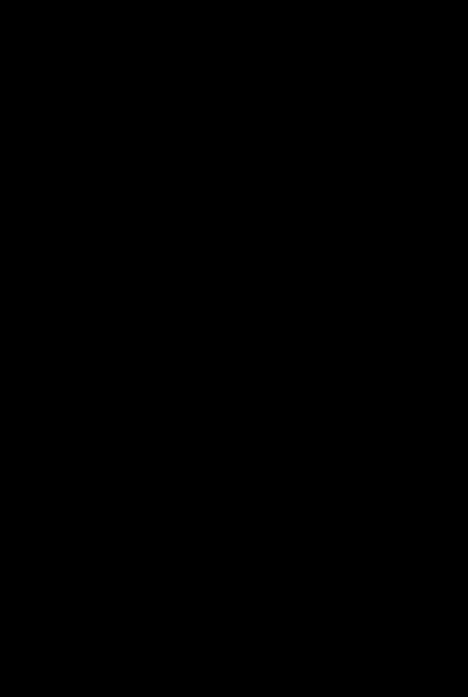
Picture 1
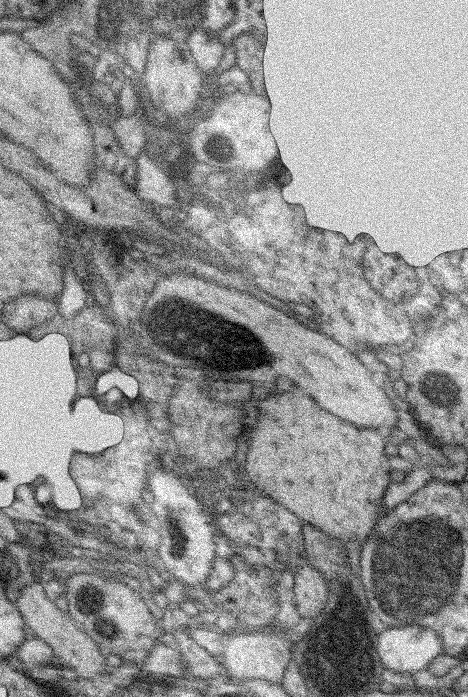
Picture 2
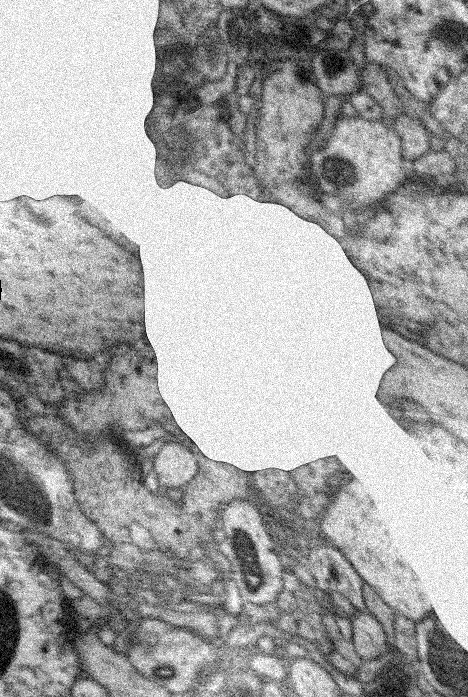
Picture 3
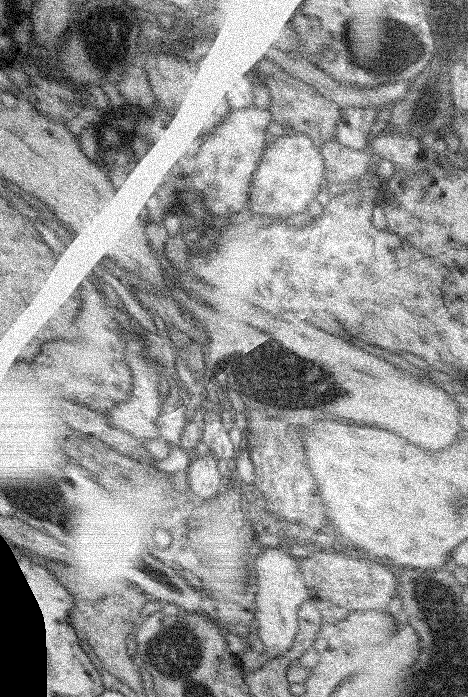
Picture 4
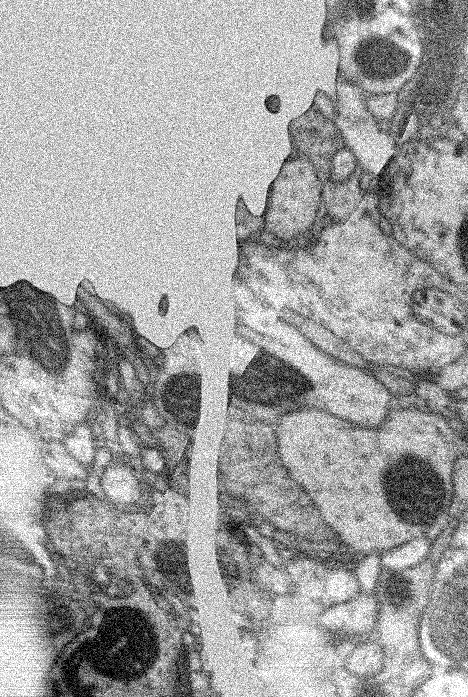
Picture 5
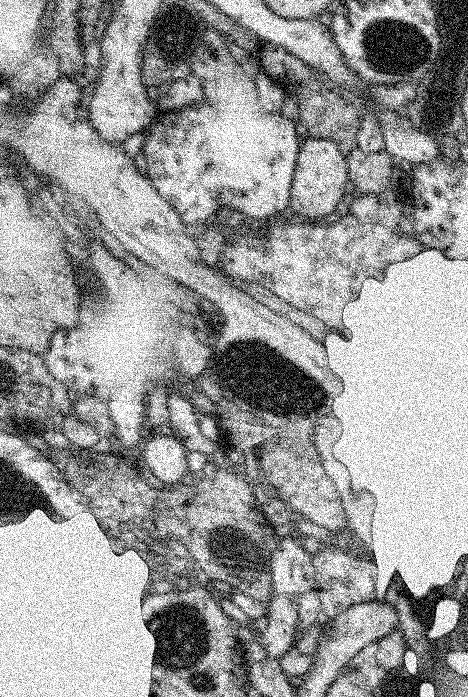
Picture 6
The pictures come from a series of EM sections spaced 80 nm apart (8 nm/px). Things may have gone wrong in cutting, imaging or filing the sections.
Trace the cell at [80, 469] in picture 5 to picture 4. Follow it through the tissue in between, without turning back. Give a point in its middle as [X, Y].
[85, 420]

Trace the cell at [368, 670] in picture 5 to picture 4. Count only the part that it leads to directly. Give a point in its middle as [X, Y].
[402, 650]

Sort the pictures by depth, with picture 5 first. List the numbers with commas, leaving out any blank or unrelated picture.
5, 6, 4, 2, 3

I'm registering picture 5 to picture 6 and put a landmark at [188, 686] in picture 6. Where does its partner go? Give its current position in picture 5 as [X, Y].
[137, 689]

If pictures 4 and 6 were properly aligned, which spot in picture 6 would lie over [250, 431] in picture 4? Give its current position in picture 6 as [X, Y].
[234, 432]

